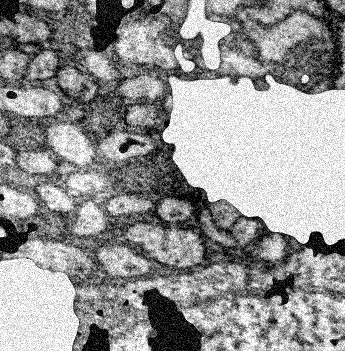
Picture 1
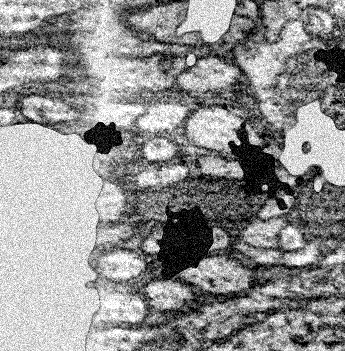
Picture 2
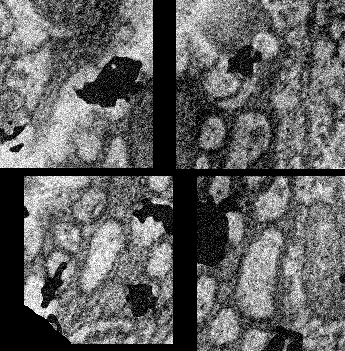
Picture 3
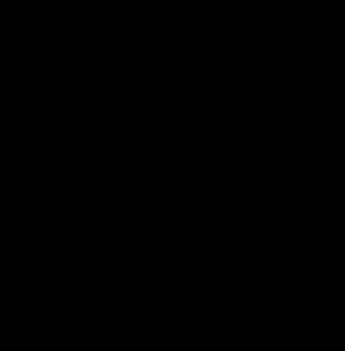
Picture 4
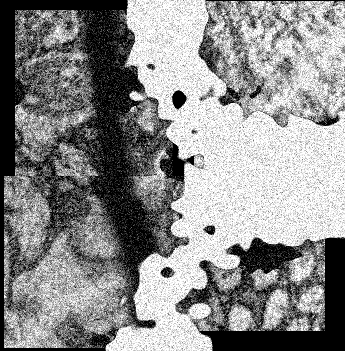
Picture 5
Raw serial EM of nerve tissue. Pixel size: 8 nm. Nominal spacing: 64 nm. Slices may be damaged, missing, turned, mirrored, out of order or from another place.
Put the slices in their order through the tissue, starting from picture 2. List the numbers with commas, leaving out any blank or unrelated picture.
2, 5, 3, 1

